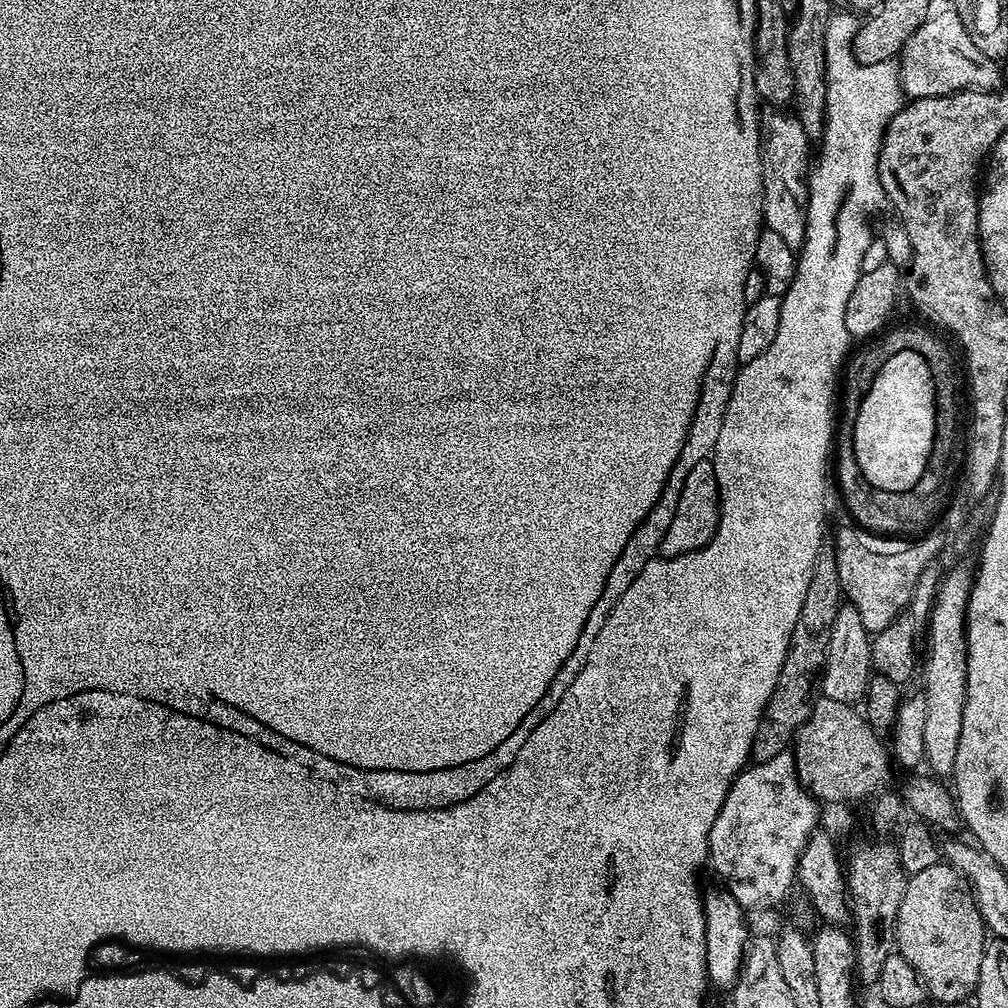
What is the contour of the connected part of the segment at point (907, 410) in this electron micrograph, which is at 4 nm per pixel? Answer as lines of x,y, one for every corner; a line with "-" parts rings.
912,349
899,350
888,358
884,365
871,377
872,385
868,393
860,400
860,409
855,409
856,420
935,420
936,418
936,392
932,381
930,366
922,355

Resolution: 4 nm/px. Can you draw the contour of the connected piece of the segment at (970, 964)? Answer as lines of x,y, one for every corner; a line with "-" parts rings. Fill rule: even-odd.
947,862
908,876
902,906
898,906
896,946
899,955
914,966
931,999
940,1004
960,1004
971,997
982,970
986,929
968,879

